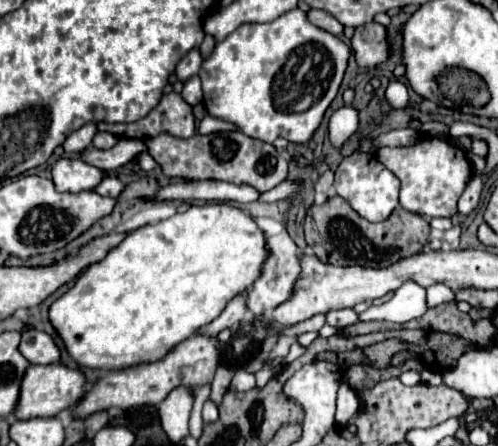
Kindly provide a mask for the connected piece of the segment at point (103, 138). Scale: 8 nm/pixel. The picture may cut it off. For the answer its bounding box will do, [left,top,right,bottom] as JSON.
[92,133,118,149]

